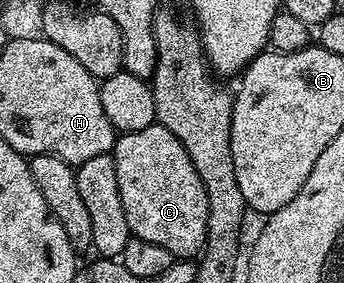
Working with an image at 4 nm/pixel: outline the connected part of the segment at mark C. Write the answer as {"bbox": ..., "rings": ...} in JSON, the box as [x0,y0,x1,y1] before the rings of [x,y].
{"bbox":[112,123,208,258],"rings":[[[153,123],[139,132],[123,132],[114,141],[112,155],[116,162],[116,182],[120,186],[120,202],[124,202],[124,218],[128,218],[128,230],[135,240],[164,246],[175,258],[194,258],[206,243],[208,226],[208,194],[204,194],[204,182],[188,158],[188,150],[176,142],[163,124]]]}

